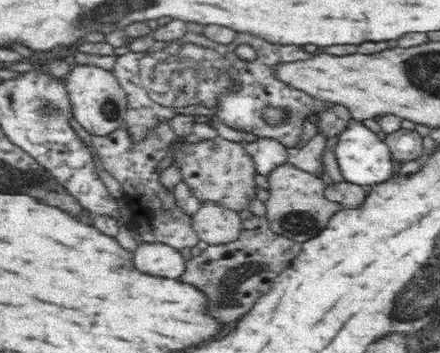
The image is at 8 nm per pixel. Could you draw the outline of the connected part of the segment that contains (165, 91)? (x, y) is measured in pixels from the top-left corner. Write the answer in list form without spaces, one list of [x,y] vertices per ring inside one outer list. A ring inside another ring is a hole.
[[[191,32],[173,43],[155,43],[146,53],[132,50],[115,56],[112,70],[129,98],[123,123],[129,125],[133,137],[142,138],[153,125],[170,120],[176,114],[214,113],[232,128],[254,133],[258,137],[273,137],[287,148],[304,144],[300,139],[302,123],[318,101],[282,83],[274,76],[270,65],[308,59],[312,55],[304,53],[296,45],[272,45],[250,33],[238,33],[236,47],[240,43],[252,45],[258,51],[258,59],[252,63],[237,59],[230,45],[218,45],[216,41],[202,37],[202,33],[197,35]],[[270,106],[288,108],[290,121],[268,127],[261,113]]]

